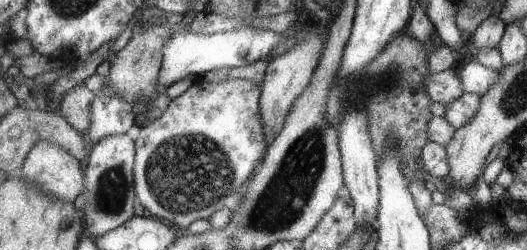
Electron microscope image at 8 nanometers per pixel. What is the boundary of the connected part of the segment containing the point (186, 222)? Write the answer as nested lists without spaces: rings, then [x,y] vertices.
[[[200,79],[193,82],[193,84],[180,96],[173,99],[168,109],[163,112],[163,114],[154,120],[151,124],[145,125],[139,138],[136,141],[137,150],[137,160],[134,166],[134,179],[135,179],[135,192],[138,196],[140,204],[147,209],[151,216],[156,219],[161,218],[165,220],[179,231],[185,233],[186,229],[197,222],[197,220],[207,220],[211,214],[215,214],[217,210],[221,208],[231,208],[239,202],[238,192],[242,189],[242,186],[246,184],[247,180],[253,176],[256,168],[262,164],[264,158],[266,157],[266,152],[271,146],[271,142],[266,138],[263,132],[262,125],[262,108],[261,108],[261,98],[262,98],[262,86],[255,86],[253,81],[247,79],[227,79],[224,81],[219,81],[218,83],[204,83]]]

